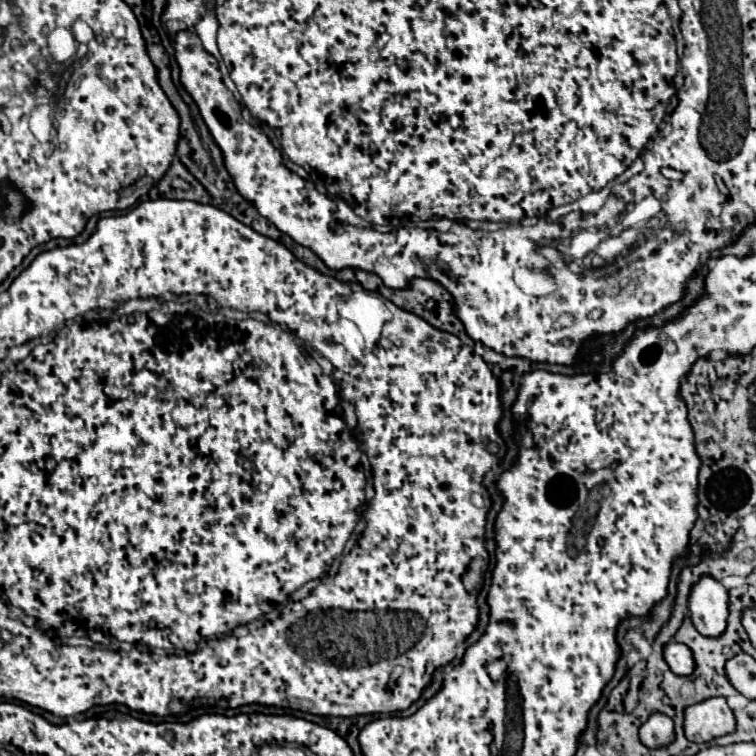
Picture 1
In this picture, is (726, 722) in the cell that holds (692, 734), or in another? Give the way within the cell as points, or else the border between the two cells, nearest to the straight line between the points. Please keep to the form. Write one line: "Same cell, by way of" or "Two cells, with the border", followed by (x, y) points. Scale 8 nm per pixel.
Same cell, by way of (708, 722)

